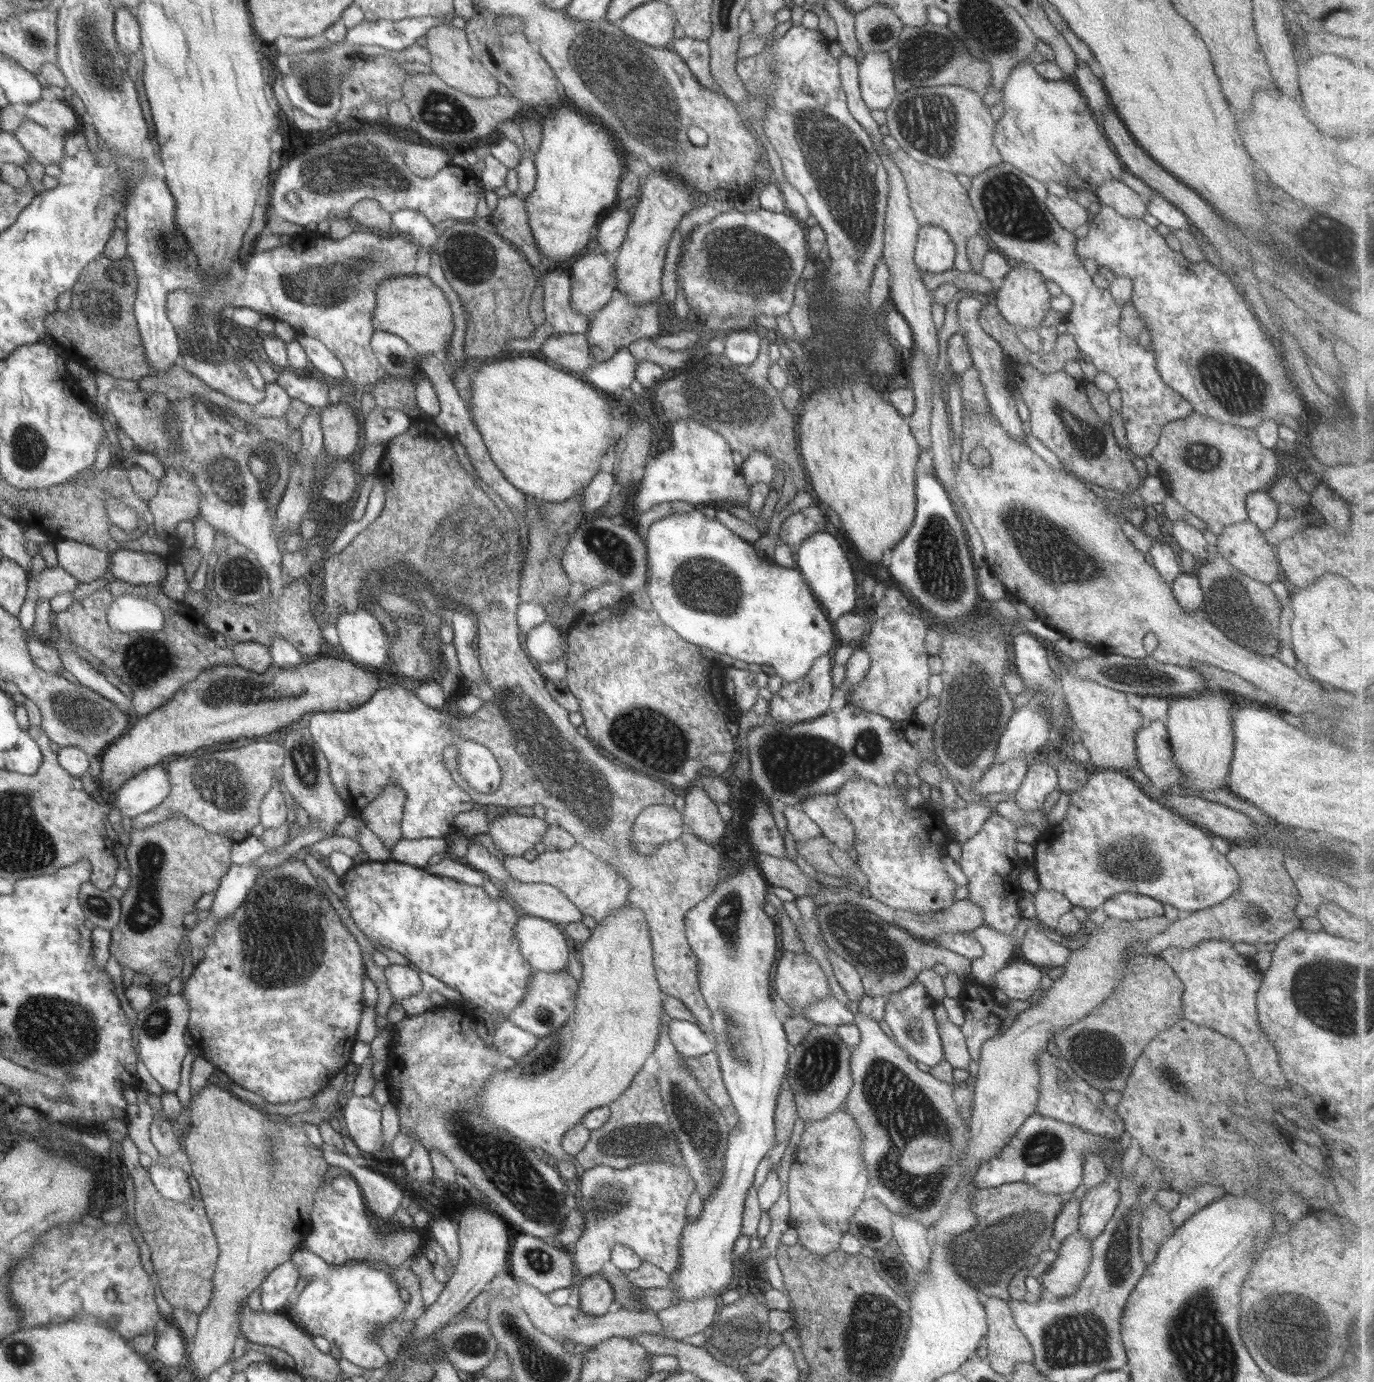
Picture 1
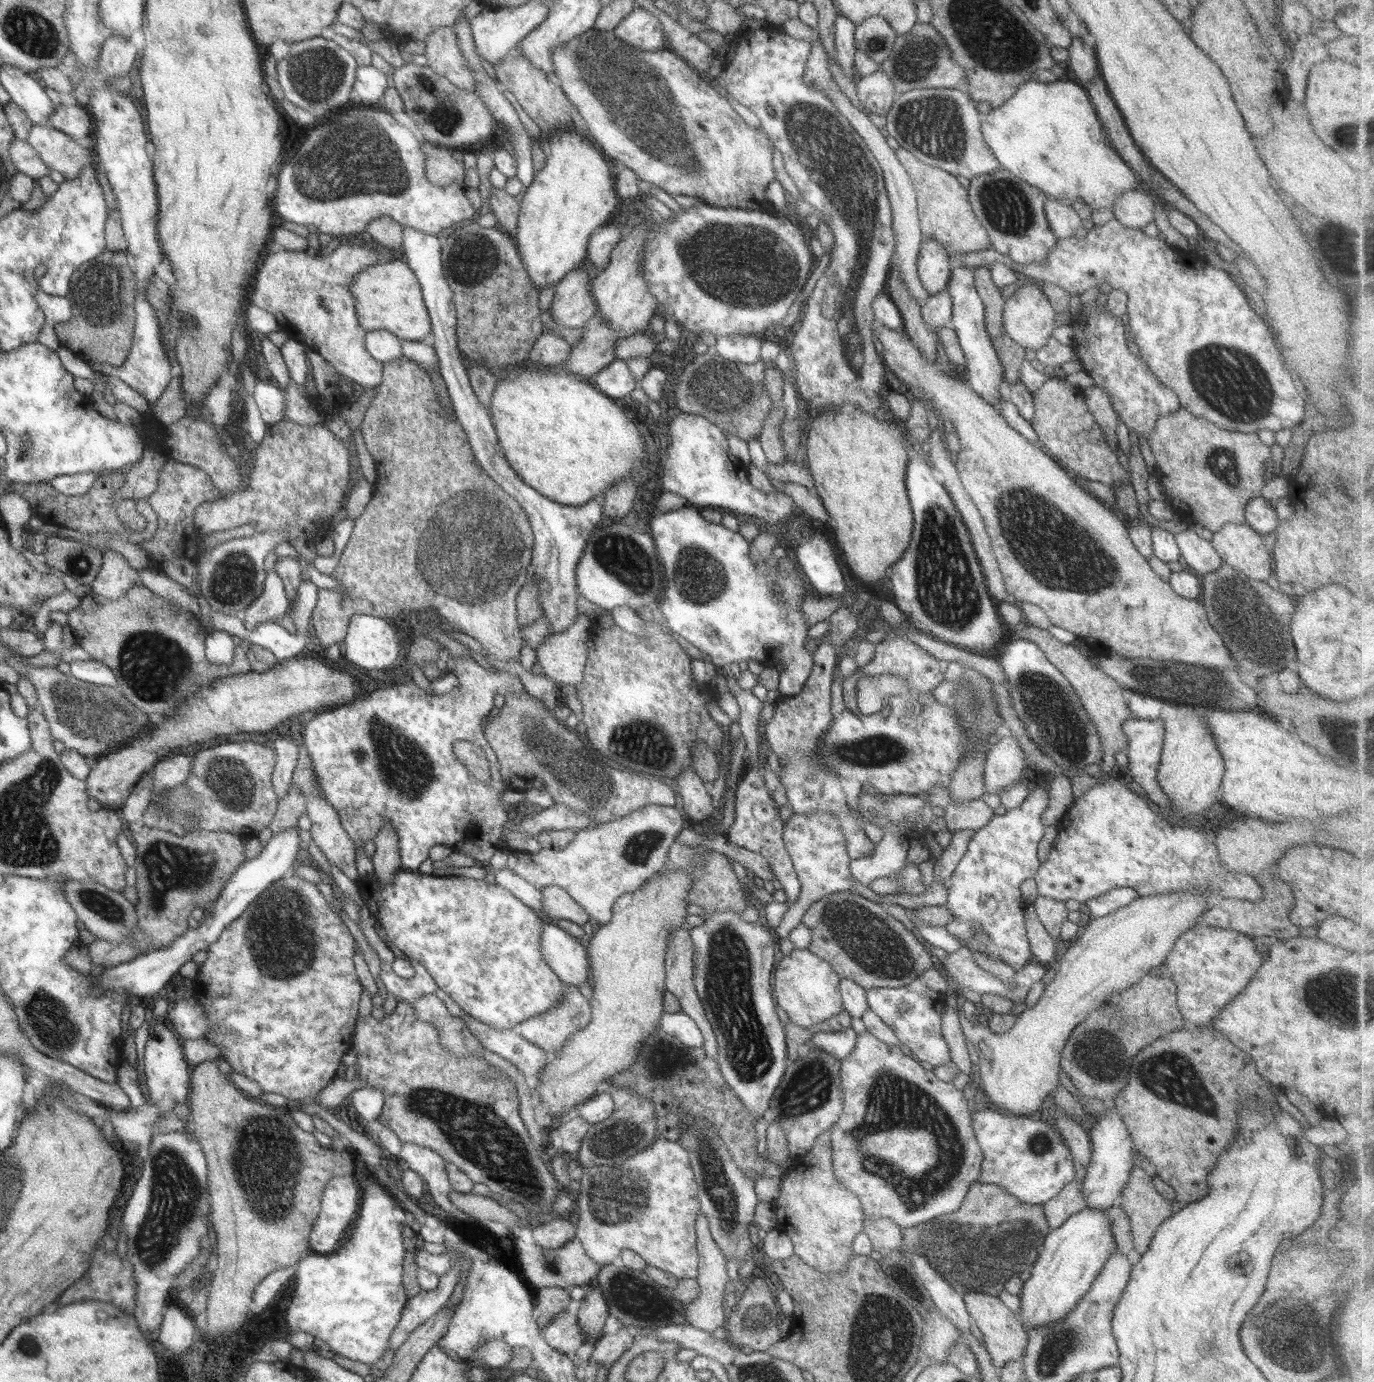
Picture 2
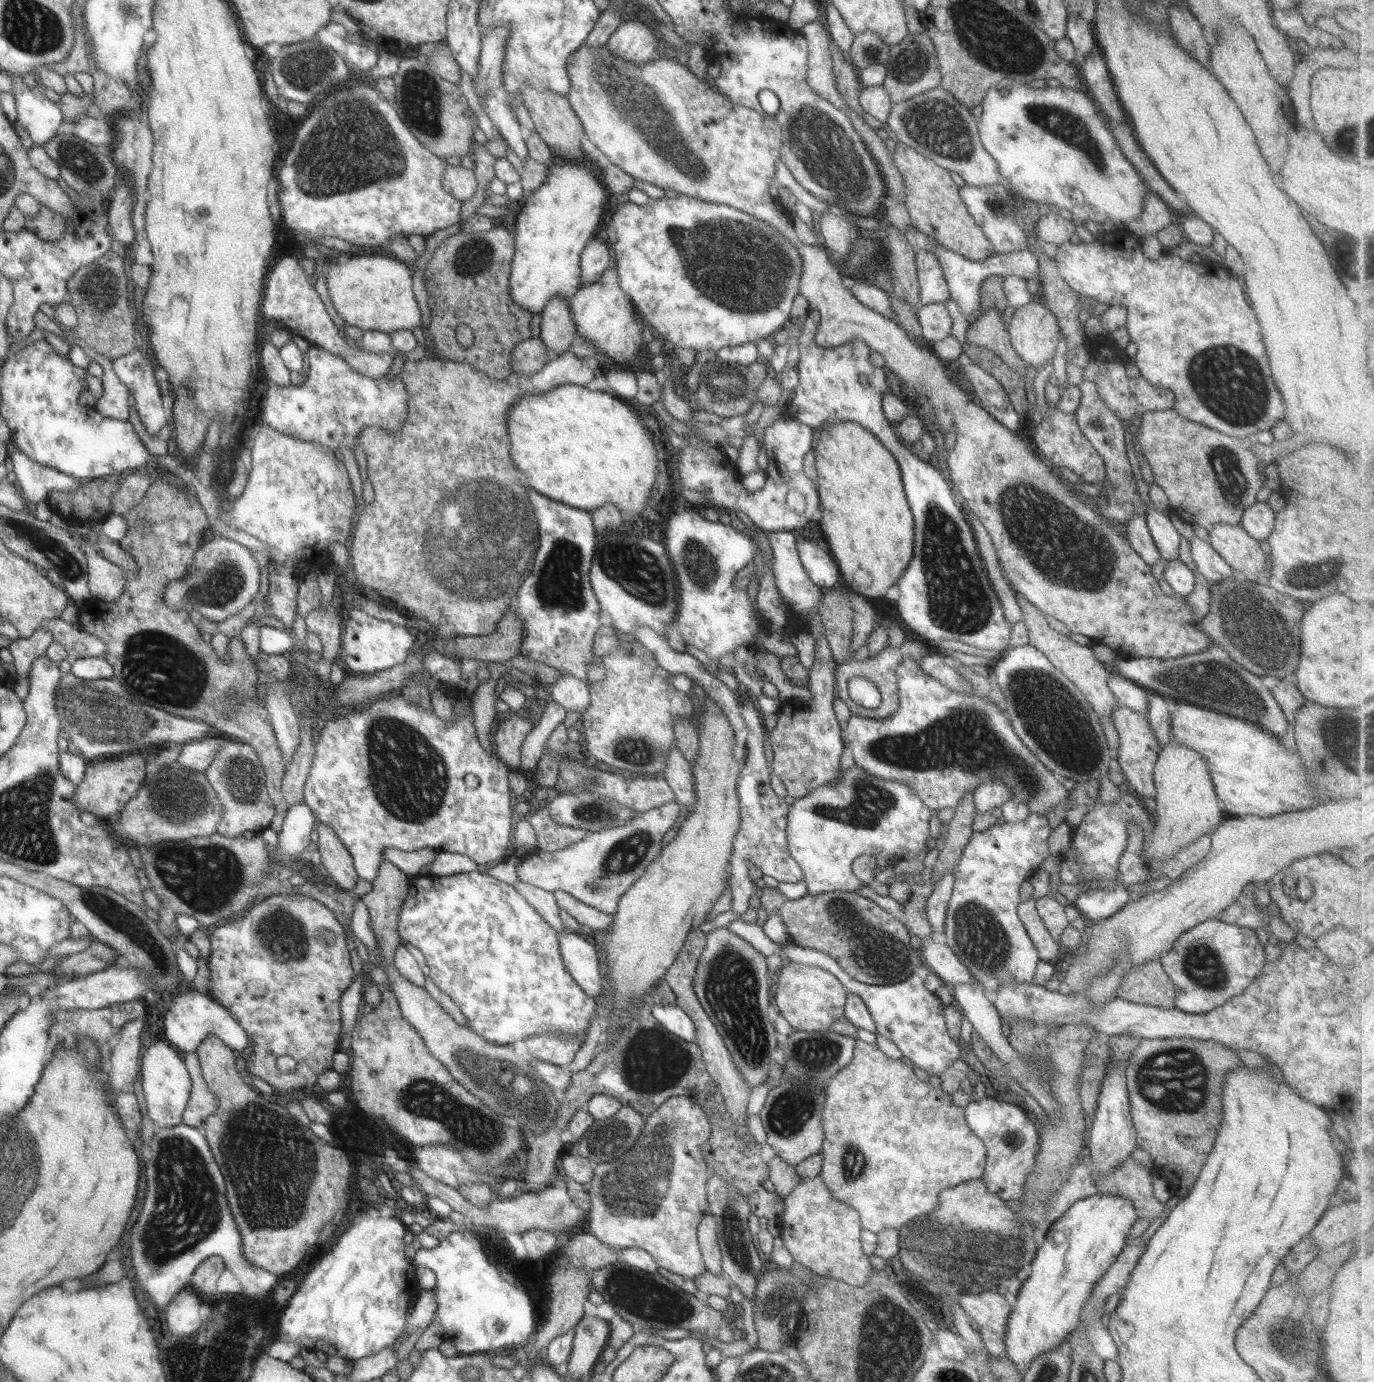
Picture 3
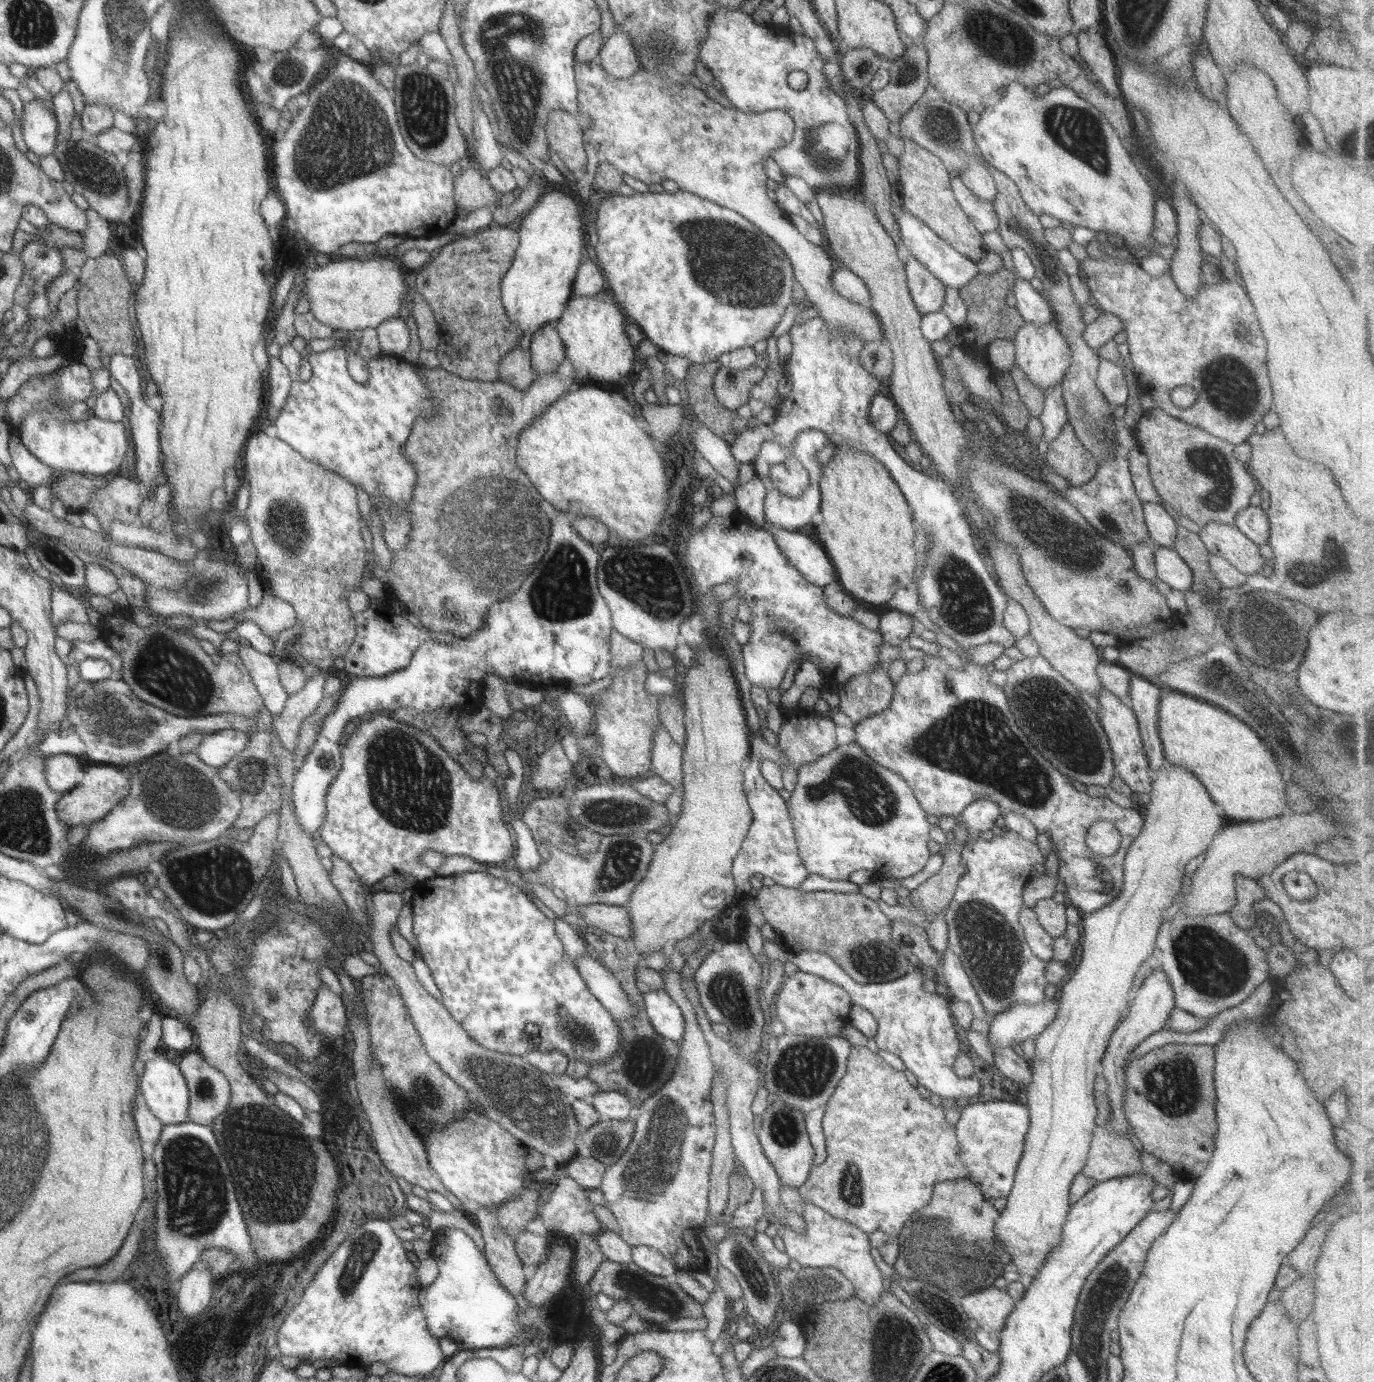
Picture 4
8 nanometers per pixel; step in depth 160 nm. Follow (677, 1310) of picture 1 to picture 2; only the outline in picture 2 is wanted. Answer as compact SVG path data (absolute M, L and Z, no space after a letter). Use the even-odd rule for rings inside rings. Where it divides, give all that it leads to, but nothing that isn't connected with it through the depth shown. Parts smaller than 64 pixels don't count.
M704 1215L696 1217L695 1232L697 1235L697 1252L700 1256L698 1277L695 1279L698 1284L698 1297L686 1304L684 1316L686 1316L689 1325L711 1333L716 1328L726 1327L727 1325L726 1314L724 1314L724 1292L726 1292L726 1284L730 1280L727 1273L727 1259L713 1240L708 1219L704 1218Z

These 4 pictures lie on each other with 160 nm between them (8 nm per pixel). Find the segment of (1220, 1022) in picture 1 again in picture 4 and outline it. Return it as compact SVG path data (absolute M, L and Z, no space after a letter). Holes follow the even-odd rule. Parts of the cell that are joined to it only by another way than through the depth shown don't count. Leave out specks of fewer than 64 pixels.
M1178 911L1160 925L1152 960L1168 975L1175 990L1176 1007L1200 1018L1215 1017L1227 1008L1238 1006L1270 976L1266 953L1257 945L1254 932L1238 926L1229 912L1188 916Z

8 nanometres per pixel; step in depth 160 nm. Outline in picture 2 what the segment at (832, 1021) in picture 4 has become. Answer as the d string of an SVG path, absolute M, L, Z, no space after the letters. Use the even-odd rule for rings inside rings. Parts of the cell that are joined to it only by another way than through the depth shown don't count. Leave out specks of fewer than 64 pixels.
M794 949L783 956L773 970L773 995L778 1006L788 1014L788 1018L806 1029L824 1022L843 1010L843 998L839 991L841 979L833 966L808 949Z

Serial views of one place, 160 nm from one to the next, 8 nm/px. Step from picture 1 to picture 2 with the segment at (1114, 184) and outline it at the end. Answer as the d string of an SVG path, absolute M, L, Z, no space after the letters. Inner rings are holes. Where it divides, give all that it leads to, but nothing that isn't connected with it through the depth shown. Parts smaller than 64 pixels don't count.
M1127 190L1119 194L1112 208L1115 218L1124 226L1143 229L1154 221L1154 196L1143 190Z

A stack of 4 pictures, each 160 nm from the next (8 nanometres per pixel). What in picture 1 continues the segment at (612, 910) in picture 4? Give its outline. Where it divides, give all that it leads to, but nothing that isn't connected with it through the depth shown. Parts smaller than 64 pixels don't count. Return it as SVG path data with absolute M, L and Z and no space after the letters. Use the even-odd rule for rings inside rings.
M511 880L500 886L501 894L512 900L518 911L553 923L580 922L584 915L560 890L540 883Z

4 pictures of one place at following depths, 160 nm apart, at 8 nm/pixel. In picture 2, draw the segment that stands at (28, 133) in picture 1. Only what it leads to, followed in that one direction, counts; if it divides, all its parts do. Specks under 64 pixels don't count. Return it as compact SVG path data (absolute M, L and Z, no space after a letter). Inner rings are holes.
M33 125L26 141L46 166L57 170L65 178L78 178L84 168L96 166L91 148L78 144L52 126Z

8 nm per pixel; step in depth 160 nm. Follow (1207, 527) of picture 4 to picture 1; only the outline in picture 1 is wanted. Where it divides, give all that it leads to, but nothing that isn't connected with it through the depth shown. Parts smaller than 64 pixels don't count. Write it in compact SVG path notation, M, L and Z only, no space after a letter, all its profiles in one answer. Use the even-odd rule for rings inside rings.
M1250 520L1225 526L1224 530L1217 535L1215 546L1218 554L1228 563L1258 582L1269 585L1280 578L1282 568L1274 555L1274 546L1265 539L1263 532Z

